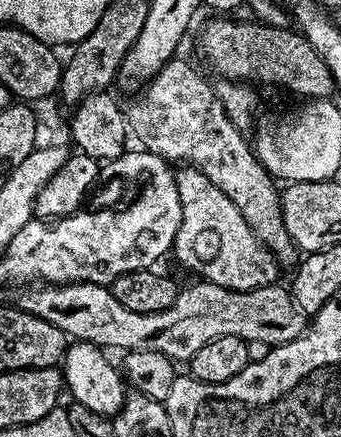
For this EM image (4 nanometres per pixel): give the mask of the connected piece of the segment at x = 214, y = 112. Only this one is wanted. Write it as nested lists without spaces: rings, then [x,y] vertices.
[[[176,56],[165,63],[151,77],[150,82],[140,89],[143,91],[132,100],[131,107],[126,107],[127,124],[134,141],[136,138],[139,141],[136,143],[142,149],[166,158],[168,163],[194,166],[196,170],[209,176],[209,180],[213,180],[213,184],[217,184],[217,188],[221,188],[221,192],[225,192],[225,196],[233,200],[237,212],[245,216],[245,224],[249,224],[253,236],[261,240],[263,247],[278,260],[280,267],[294,267],[300,261],[301,251],[293,244],[293,236],[289,236],[289,231],[285,228],[283,199],[276,179],[272,178],[270,172],[261,164],[252,143],[243,139],[244,131],[238,130],[231,117],[226,114],[216,94],[216,87],[211,82],[207,83],[189,63],[182,62],[181,59],[182,57]]]

